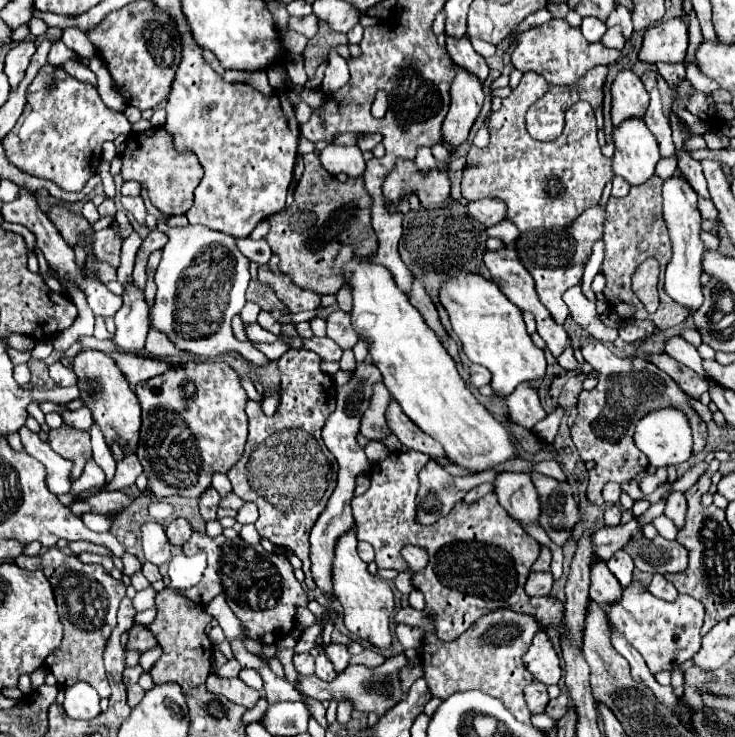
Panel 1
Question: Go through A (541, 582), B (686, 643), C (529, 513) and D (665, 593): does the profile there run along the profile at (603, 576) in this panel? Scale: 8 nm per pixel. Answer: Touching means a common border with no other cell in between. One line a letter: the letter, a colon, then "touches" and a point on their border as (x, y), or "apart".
A: apart
B: touches (615, 601)
C: apart
D: apart

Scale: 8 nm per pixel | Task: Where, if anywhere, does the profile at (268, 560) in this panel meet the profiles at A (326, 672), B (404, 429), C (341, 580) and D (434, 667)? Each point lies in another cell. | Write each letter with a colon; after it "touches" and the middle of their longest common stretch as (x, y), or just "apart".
A: apart
B: apart
C: apart
D: apart

